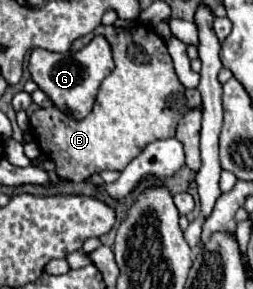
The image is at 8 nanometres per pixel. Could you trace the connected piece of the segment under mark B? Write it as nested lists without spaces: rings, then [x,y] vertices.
[[[99,26],[89,36],[71,44],[71,52],[85,48],[95,36],[105,36],[111,44],[115,68],[101,82],[93,110],[83,120],[73,120],[57,106],[39,106],[29,122],[41,152],[55,162],[57,176],[71,182],[83,182],[103,170],[123,170],[137,152],[149,142],[175,136],[177,122],[189,108],[199,106],[201,98],[195,88],[185,88],[173,70],[167,44],[149,28],[123,32],[113,26]]]

